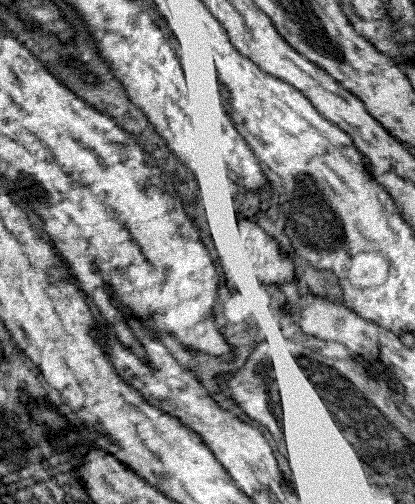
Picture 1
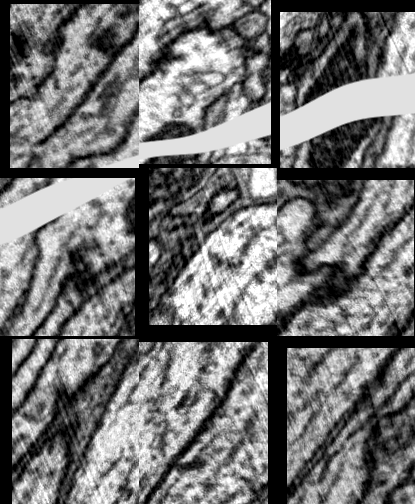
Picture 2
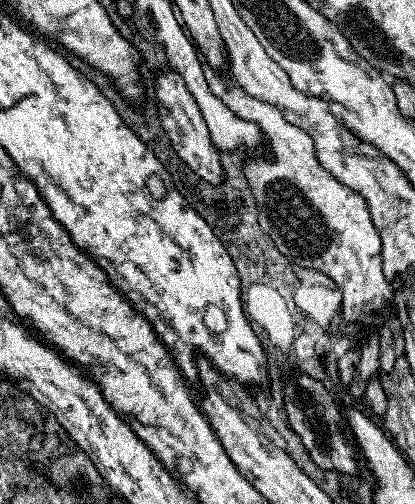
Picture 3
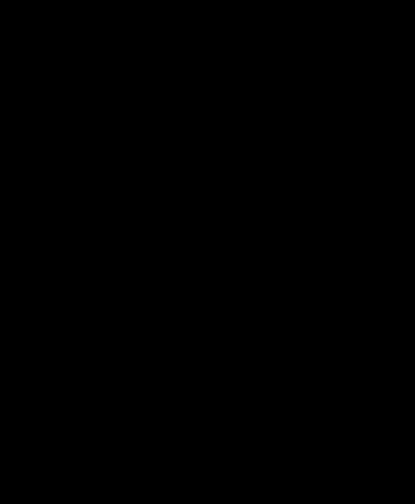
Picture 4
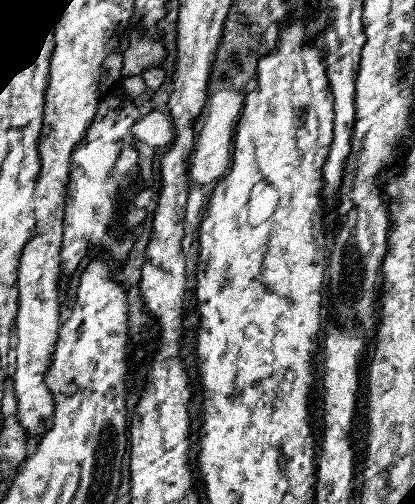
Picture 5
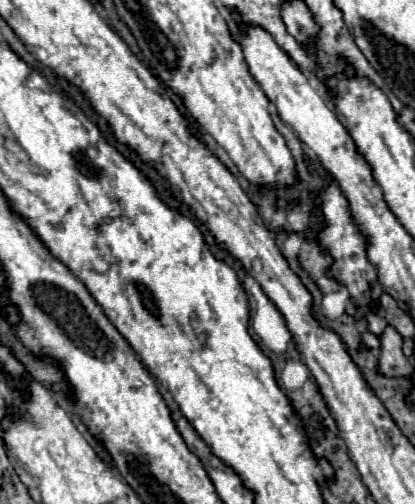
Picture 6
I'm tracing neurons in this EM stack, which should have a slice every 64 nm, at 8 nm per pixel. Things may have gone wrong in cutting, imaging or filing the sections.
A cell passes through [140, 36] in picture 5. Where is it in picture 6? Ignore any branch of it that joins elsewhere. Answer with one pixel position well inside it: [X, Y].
[394, 363]

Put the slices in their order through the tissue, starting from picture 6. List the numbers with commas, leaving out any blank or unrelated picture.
6, 5, 3, 2, 1

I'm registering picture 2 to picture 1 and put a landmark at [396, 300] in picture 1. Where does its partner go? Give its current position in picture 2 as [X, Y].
[218, 48]

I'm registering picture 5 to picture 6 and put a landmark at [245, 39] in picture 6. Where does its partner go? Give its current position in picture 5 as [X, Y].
[39, 387]

